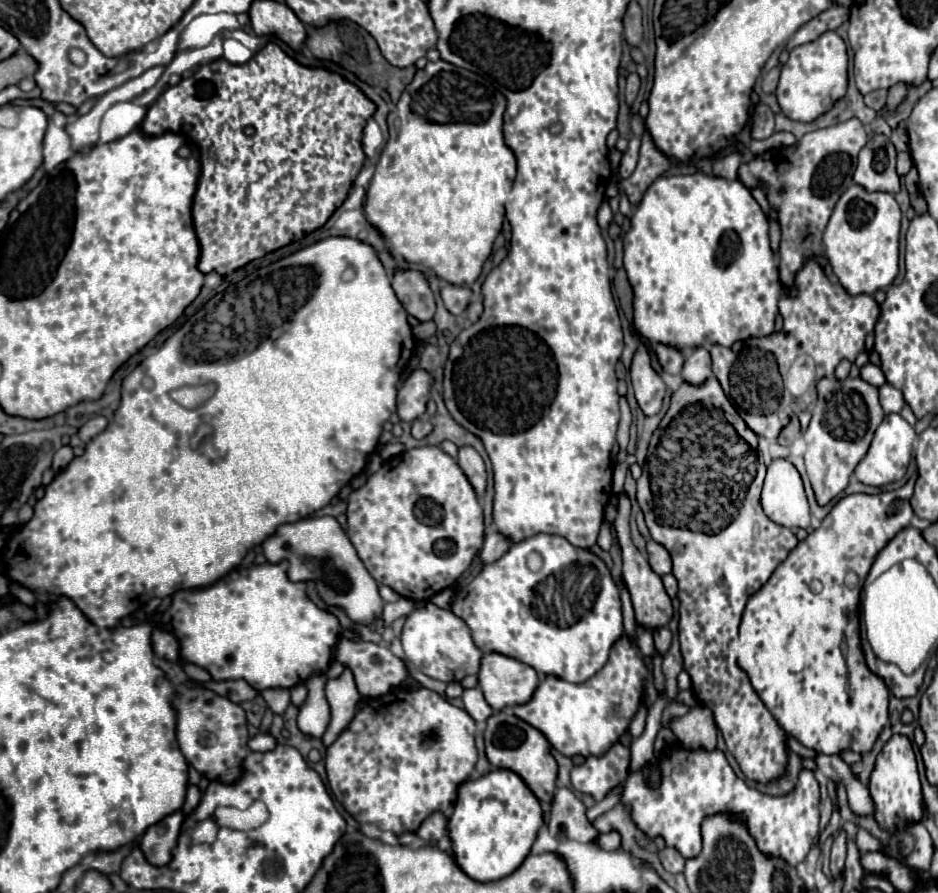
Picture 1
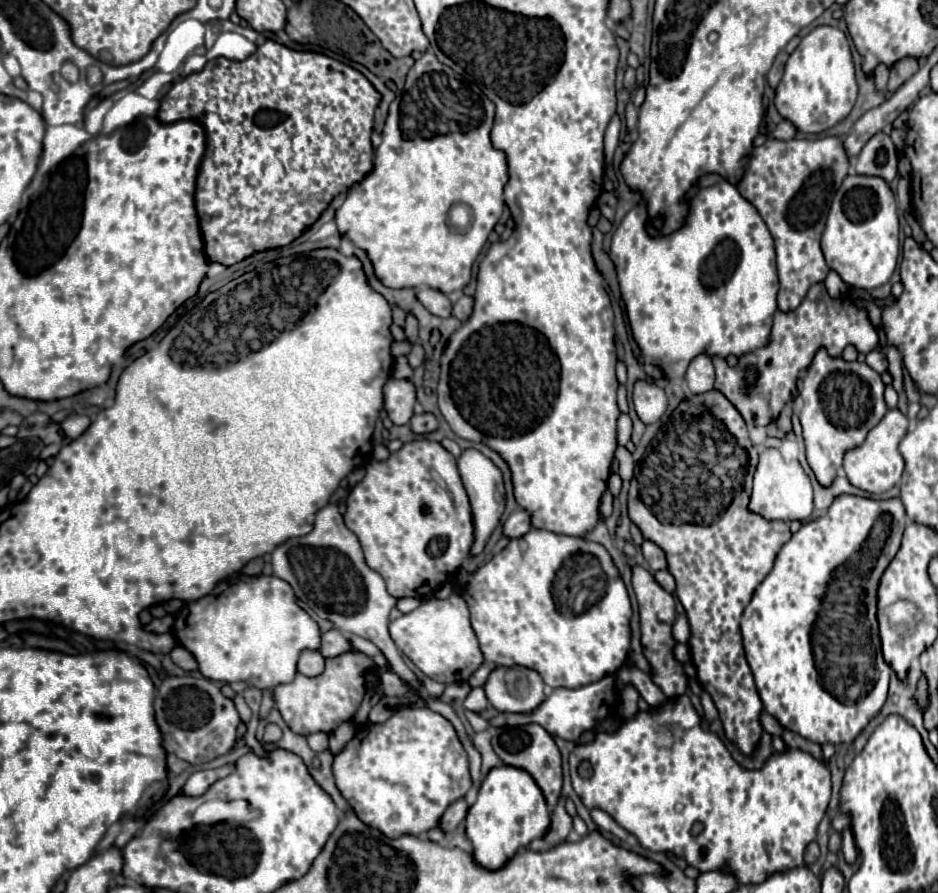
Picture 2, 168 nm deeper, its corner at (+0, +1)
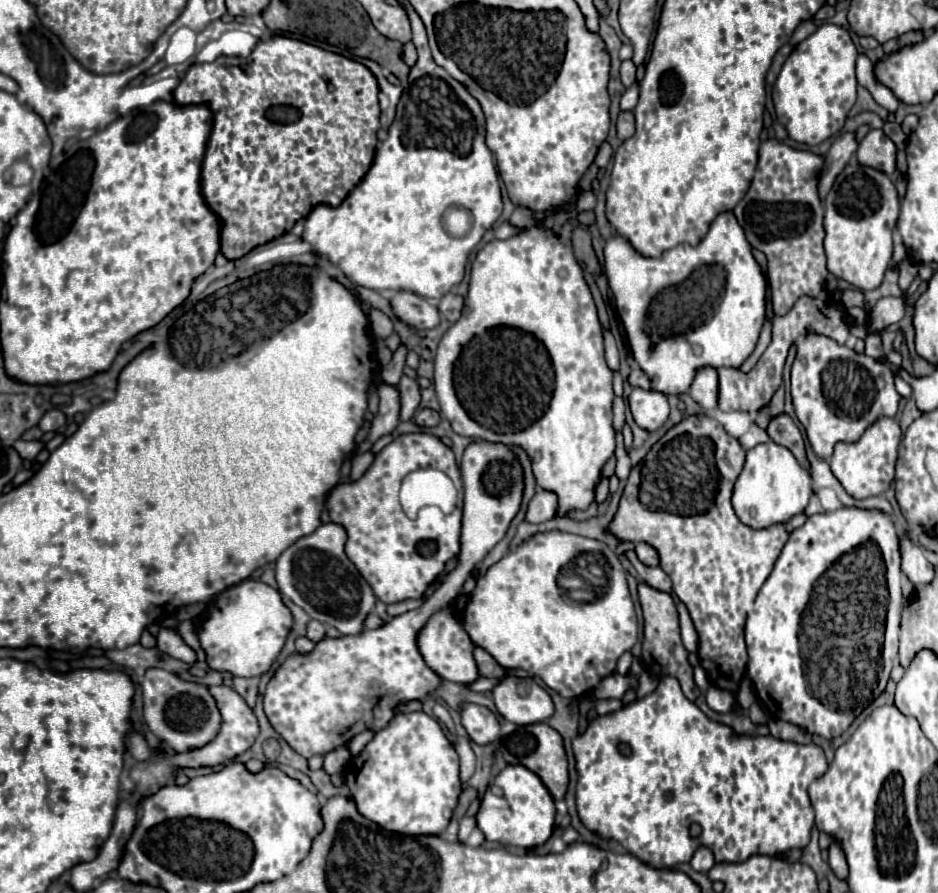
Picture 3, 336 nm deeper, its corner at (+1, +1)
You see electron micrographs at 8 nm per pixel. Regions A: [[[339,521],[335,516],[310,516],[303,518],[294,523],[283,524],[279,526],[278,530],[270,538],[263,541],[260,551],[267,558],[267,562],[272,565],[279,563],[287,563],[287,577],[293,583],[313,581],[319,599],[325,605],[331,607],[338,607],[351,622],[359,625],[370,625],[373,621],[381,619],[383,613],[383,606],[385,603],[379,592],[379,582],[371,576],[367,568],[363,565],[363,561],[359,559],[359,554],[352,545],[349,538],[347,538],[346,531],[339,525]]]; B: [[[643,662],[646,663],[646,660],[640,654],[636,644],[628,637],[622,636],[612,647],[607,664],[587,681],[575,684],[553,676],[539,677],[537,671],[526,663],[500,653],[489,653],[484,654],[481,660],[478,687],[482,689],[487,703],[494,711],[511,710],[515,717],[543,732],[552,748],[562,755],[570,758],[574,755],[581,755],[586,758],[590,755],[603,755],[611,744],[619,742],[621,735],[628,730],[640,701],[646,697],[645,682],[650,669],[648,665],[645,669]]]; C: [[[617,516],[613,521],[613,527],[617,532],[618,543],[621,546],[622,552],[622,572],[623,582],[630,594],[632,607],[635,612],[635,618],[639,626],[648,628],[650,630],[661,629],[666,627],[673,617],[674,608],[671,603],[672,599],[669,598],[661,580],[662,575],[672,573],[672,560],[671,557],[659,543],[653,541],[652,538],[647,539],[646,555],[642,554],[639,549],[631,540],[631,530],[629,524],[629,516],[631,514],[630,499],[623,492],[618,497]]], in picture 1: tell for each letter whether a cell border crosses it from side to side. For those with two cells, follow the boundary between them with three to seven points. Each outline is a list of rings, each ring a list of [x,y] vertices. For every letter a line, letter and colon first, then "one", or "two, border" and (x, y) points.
A: one
B: two, border (541, 677), (532, 693), (532, 697), (526, 702), (516, 704), (509, 709)
C: two, border (646, 554), (648, 565), (660, 576)

